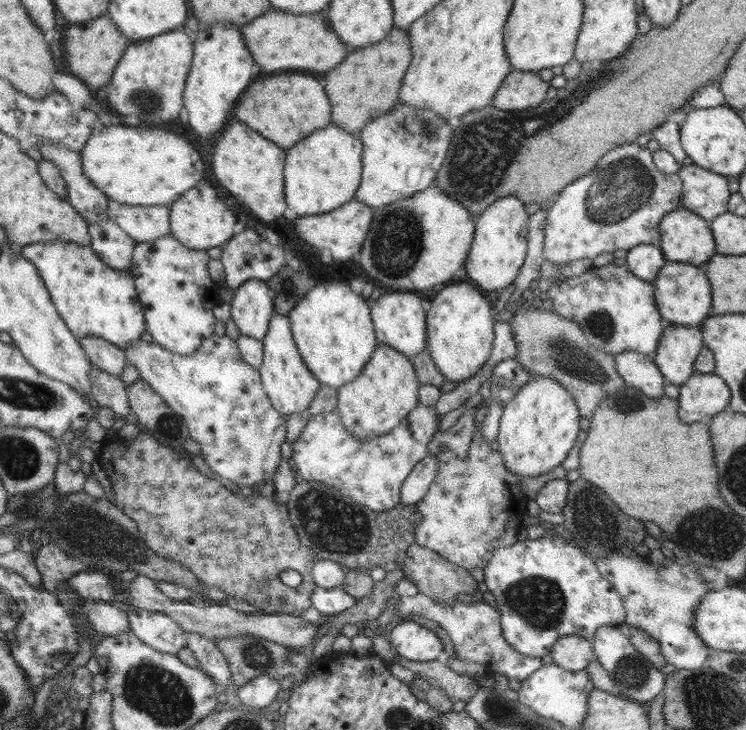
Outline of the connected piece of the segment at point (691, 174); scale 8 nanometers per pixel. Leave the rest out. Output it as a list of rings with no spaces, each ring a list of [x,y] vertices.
[[[688,163],[680,167],[677,175],[683,182],[680,205],[686,210],[697,214],[704,220],[711,221],[715,216],[725,213],[728,208],[730,190],[728,189],[728,180],[721,174],[716,174],[711,170],[704,170],[694,163]]]

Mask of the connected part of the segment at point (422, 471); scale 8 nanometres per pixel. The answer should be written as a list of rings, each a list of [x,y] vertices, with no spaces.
[[[428,454],[417,462],[408,478],[404,480],[400,491],[400,504],[415,506],[424,498],[436,476],[438,476],[438,458],[436,455]]]

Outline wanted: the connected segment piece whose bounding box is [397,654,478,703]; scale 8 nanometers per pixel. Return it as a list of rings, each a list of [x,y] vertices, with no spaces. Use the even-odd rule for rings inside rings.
[[[397,654],[397,662],[427,680],[431,686],[441,686],[452,702],[464,700],[467,703],[477,691],[478,683],[475,677],[456,673],[442,659],[416,662]]]

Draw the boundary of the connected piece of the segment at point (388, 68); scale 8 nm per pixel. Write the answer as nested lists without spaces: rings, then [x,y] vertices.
[[[393,27],[384,40],[351,50],[338,66],[324,74],[324,90],[331,105],[331,122],[350,134],[358,134],[372,119],[388,113],[398,104],[399,88],[412,60],[408,30]]]

